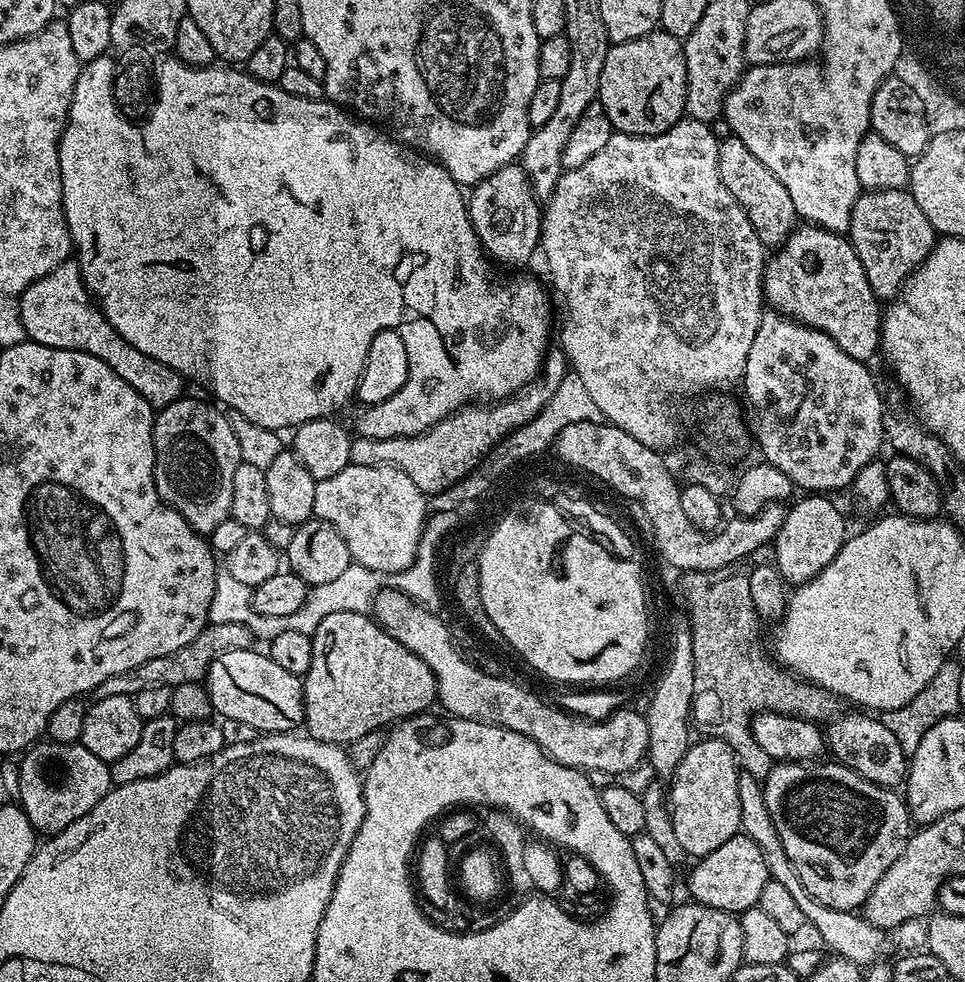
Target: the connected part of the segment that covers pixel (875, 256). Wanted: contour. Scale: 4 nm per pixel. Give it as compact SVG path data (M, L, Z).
M903 188L861 191L854 202L846 235L862 262L862 270L866 270L870 290L874 290L874 294L884 302L891 301L903 288L904 281L931 254L938 239L934 226L930 226L918 202L914 202L911 191Z

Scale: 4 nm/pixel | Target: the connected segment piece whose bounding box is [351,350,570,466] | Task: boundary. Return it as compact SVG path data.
M549 351L544 357L544 367L539 377L531 380L526 387L520 388L508 399L477 403L467 411L461 410L446 417L419 436L375 440L357 435L352 442L351 463L360 460L358 466L374 466L372 456L479 456L483 460L494 445L502 442L514 430L526 426L526 422L538 418L542 406L550 402L554 390L558 390L569 368L570 365L564 359L563 352Z

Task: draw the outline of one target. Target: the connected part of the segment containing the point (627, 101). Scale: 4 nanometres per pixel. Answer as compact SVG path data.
M654 30L630 42L612 44L606 54L606 66L602 66L598 102L606 110L615 131L635 136L657 136L670 130L670 126L674 126L685 115L686 62L681 37L672 36L663 30Z

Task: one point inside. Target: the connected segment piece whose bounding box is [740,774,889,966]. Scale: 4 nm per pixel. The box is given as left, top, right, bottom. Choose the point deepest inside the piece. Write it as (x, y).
(848, 935)

